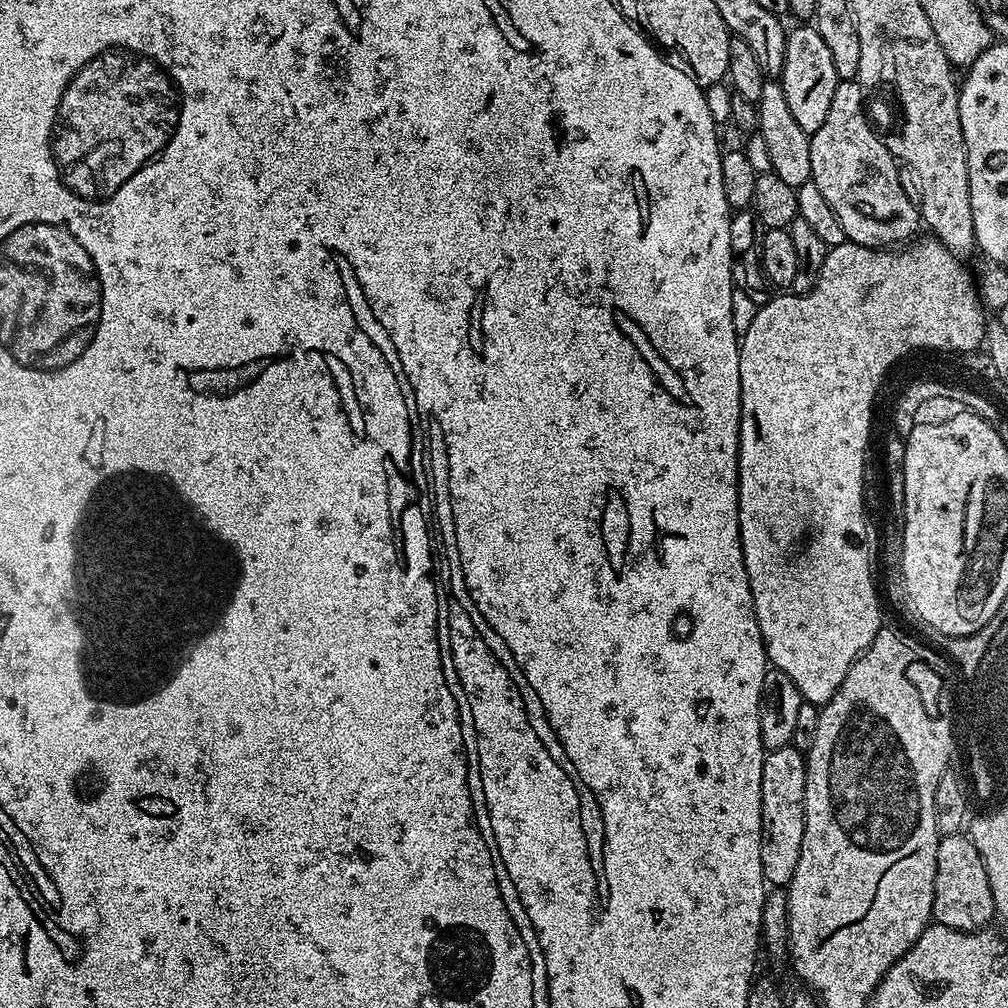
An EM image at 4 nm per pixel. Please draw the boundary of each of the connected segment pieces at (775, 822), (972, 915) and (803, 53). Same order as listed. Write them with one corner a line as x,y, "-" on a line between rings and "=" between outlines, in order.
794,747
774,748
765,755
762,766
762,830
760,853
762,874
772,886
787,886
794,878
804,837
804,795
806,794
805,753
=
963,831
941,836
938,842
932,920
950,930
979,932
987,929
992,916
997,915
994,894
990,894
990,878
986,866
982,866
982,854
978,854
978,848
971,835
=
796,26
787,33
784,69
778,82
784,88
786,103
789,104
798,126
809,134
818,130
822,122
826,122
826,113
830,111
830,101
834,98
837,86
834,58
830,58
830,46
822,42
822,34
818,34
815,26

